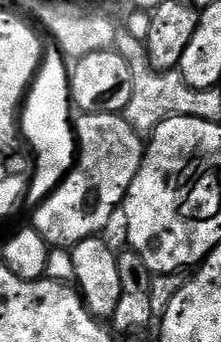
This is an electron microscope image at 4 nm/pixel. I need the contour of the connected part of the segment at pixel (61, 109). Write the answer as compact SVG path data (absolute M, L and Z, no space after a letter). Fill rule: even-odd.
M58 46L46 48L41 59L41 66L29 88L25 99L25 106L21 111L21 135L24 140L31 142L33 153L33 176L29 181L29 190L25 199L31 205L38 205L46 201L59 183L75 166L77 158L77 144L73 126L73 104L69 86L69 67L63 64L64 52ZM36 159L36 163L35 163Z

